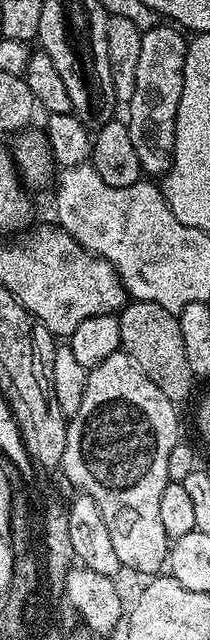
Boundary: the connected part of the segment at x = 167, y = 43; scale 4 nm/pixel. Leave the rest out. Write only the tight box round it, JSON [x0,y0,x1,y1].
[128,22,187,178]

